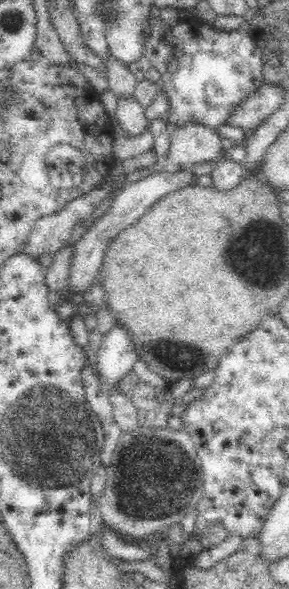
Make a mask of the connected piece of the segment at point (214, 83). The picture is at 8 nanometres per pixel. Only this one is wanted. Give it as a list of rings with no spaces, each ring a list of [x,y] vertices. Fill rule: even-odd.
[[[160,19],[151,20],[151,36],[147,40],[143,55],[159,70],[163,85],[161,88],[171,97],[171,117],[168,122],[179,122],[187,116],[198,116],[200,125],[209,125],[219,128],[226,124],[227,112],[244,99],[248,92],[262,85],[261,57],[259,49],[249,32],[214,30],[210,23],[205,23],[203,32],[199,36],[189,36],[189,26],[185,26],[179,36],[187,36],[187,48],[173,48],[168,40],[164,40],[165,26]],[[203,34],[203,44],[201,40]]]

